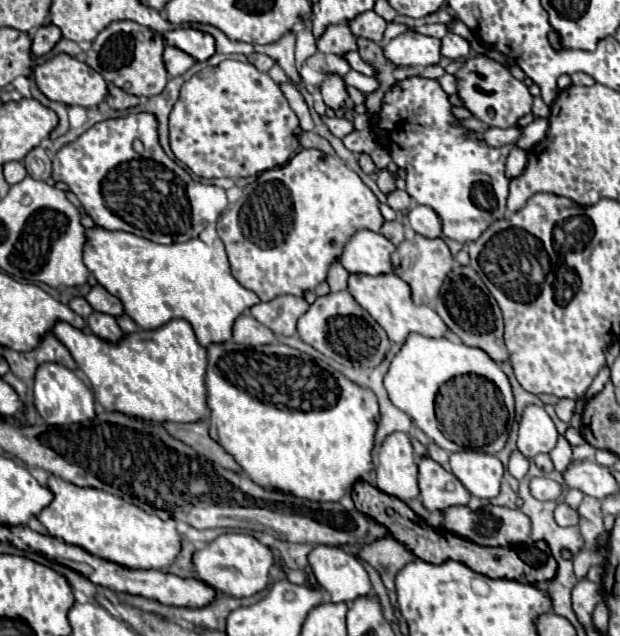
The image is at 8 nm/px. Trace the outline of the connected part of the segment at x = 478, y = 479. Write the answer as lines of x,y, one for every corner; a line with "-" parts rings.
455,452
451,454
451,472
459,482
477,498
495,498
499,494
503,464
495,456
481,452

